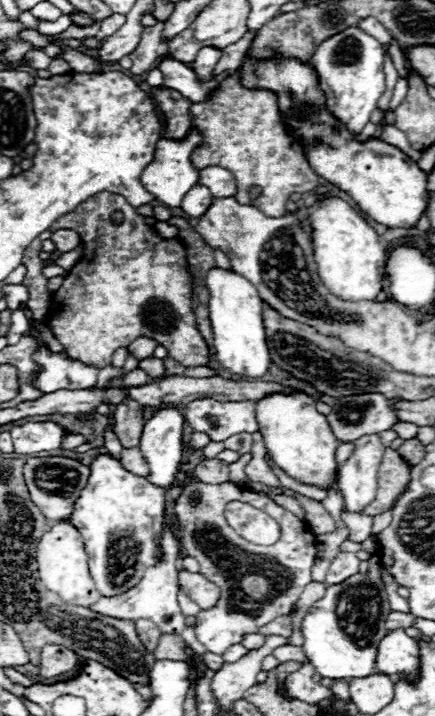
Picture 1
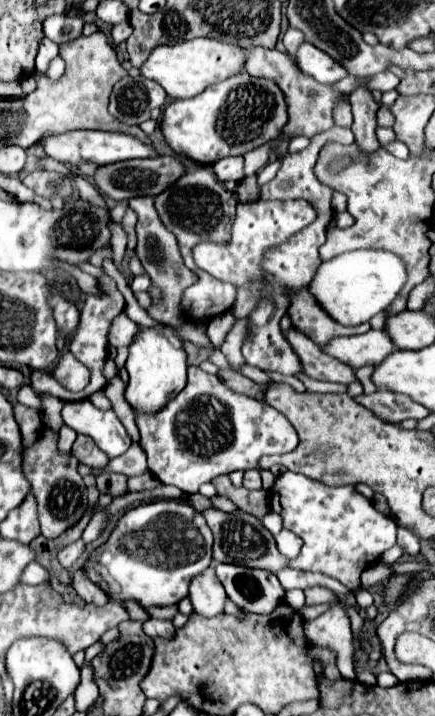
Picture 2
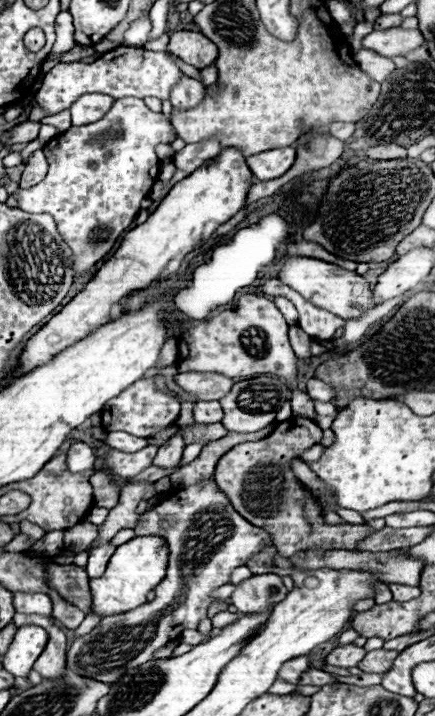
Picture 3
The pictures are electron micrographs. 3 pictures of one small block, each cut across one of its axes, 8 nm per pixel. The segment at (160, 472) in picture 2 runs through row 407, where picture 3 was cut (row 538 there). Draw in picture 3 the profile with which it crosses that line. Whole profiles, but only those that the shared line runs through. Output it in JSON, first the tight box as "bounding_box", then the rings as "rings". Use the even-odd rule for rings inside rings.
{"bounding_box":[66,480,272,684],"rings":[[[214,480],[202,486],[172,490],[172,494],[166,496],[166,500],[160,500],[154,510],[144,512],[134,532],[138,536],[160,534],[170,546],[168,572],[166,578],[154,588],[156,598],[134,610],[104,616],[92,632],[74,638],[66,654],[66,668],[104,684],[112,684],[120,680],[126,670],[154,660],[154,652],[178,638],[182,630],[196,630],[198,622],[206,618],[208,606],[214,602],[210,592],[226,584],[230,572],[244,566],[252,554],[260,552],[266,544],[272,544],[264,530],[248,524],[232,508],[228,498],[216,488]]]}

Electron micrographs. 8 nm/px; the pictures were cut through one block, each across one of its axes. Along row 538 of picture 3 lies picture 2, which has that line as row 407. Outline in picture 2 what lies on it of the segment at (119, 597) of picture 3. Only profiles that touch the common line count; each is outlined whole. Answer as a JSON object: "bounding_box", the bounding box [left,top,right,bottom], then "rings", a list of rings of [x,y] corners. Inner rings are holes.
{"bounding_box":[124,328,186,414],"rings":[[[144,328],[130,346],[126,370],[130,378],[124,398],[132,406],[134,414],[160,412],[160,408],[164,408],[164,404],[168,404],[168,400],[172,400],[172,396],[176,396],[186,384],[186,352],[182,340],[172,328]]]}

